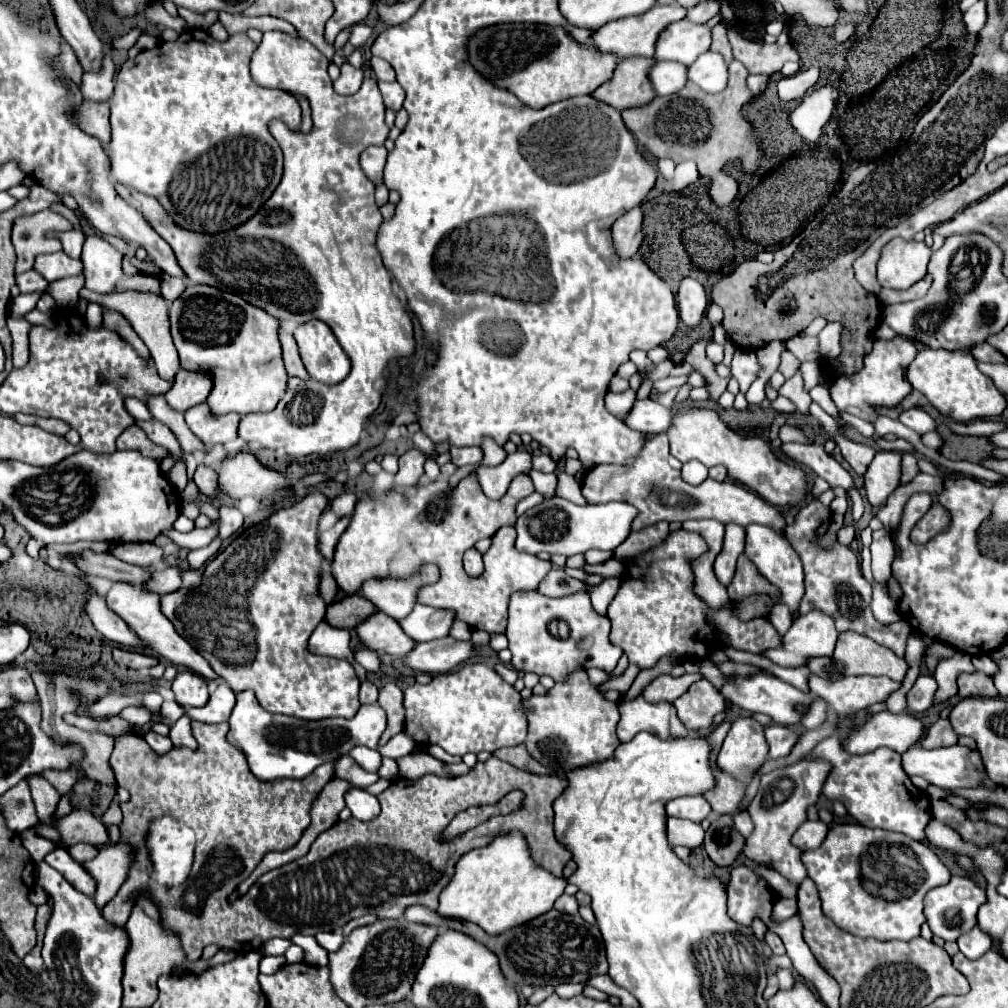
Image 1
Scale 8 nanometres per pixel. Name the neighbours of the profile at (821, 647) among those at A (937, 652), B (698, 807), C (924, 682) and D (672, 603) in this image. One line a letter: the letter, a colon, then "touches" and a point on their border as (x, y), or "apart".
A: apart
B: apart
C: apart
D: touches (773, 646)

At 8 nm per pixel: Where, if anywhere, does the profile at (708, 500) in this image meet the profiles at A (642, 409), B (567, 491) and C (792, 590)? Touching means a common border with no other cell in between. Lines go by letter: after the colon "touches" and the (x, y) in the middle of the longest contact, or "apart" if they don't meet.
A: touches (655, 433)
B: touches (583, 495)
C: touches (769, 527)

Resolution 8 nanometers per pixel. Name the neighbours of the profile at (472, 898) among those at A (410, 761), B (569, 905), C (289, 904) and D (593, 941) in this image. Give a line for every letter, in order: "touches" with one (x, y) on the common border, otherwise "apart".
A: apart
B: touches (556, 899)
C: touches (488, 844)
D: touches (503, 932)

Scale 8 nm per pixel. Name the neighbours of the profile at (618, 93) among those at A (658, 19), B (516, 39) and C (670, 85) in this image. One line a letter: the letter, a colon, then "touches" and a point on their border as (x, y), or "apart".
A: touches (635, 56)
B: touches (605, 80)
C: touches (650, 81)

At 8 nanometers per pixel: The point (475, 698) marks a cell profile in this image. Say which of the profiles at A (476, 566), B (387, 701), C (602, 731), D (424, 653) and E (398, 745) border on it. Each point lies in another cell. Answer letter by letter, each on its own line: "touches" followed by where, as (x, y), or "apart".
A: apart
B: touches (403, 708)
C: touches (526, 720)
D: touches (452, 669)
E: touches (410, 737)

